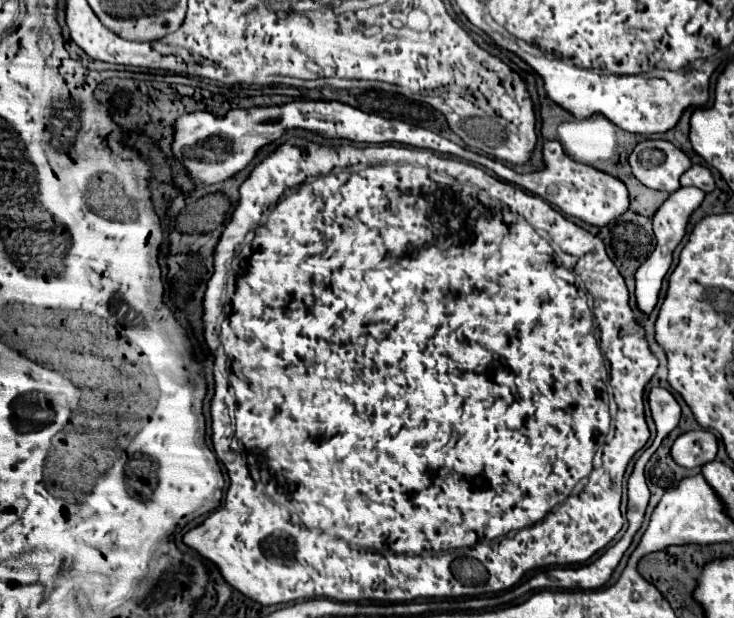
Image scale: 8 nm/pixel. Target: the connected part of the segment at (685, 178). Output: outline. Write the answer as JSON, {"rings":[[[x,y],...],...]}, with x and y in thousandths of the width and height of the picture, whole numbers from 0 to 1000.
{"rings":[[[946,265],[940,275],[935,275],[926,288],[929,301],[951,301],[959,311],[970,311],[973,307],[973,288],[967,272],[956,269],[956,265]]]}

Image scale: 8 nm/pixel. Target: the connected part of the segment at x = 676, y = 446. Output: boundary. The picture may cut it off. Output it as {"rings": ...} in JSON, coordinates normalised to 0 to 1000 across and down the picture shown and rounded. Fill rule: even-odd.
{"rings":[[[943,696],[921,709],[916,718],[916,741],[932,754],[932,757],[946,757],[956,754],[967,744],[975,741],[978,731],[978,712],[967,696]]]}

